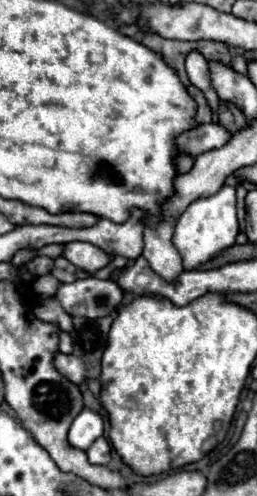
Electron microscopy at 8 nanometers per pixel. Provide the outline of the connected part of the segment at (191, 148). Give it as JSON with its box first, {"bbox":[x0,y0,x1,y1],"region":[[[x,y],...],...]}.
{"bbox":[176,124,232,156],"region":[[[200,124],[198,128],[180,134],[176,144],[178,144],[180,152],[198,156],[202,152],[222,148],[224,144],[228,144],[230,138],[232,138],[232,134],[222,124]]]}

